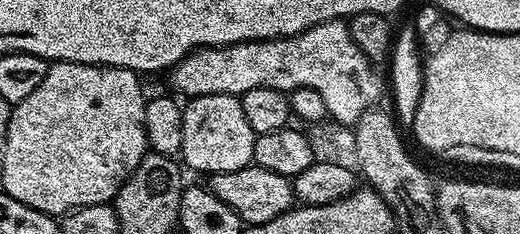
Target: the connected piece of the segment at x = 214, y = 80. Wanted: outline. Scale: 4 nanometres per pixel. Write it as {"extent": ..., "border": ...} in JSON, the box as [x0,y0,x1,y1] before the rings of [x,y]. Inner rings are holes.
{"extent":[170,20,380,126],"border":[[[331,20],[318,26],[310,26],[310,30],[281,40],[251,40],[245,44],[231,44],[225,48],[197,48],[170,69],[170,77],[172,76],[171,91],[184,98],[206,94],[241,97],[246,90],[254,90],[258,86],[270,86],[274,90],[290,93],[295,88],[310,86],[310,90],[318,90],[318,94],[322,94],[332,120],[355,126],[358,118],[362,118],[362,114],[366,114],[368,109],[379,101],[376,99],[380,96],[380,84],[376,81],[375,71],[377,72],[377,69],[372,61],[366,58],[366,54],[362,54],[362,50],[358,50],[354,38],[350,38],[347,23],[343,20]]]}

